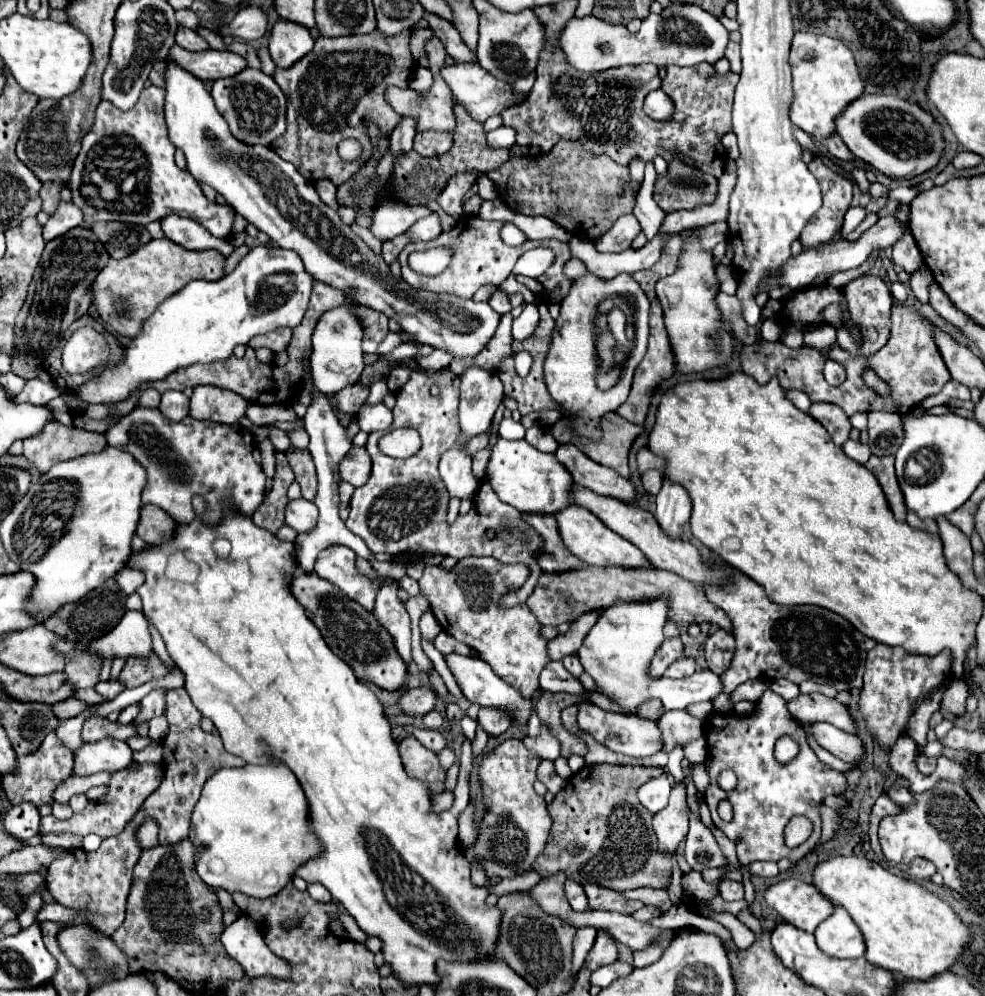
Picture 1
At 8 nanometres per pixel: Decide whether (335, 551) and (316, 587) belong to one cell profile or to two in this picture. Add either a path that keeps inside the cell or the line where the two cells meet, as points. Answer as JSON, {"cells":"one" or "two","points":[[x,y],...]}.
{"cells":"two","points":[[315,571],[320,578],[331,582],[340,590],[343,590],[344,594],[348,595],[348,598],[355,600],[360,606],[371,611]]}

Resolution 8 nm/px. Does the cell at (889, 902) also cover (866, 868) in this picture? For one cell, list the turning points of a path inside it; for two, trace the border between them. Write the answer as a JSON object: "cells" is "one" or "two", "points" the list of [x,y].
{"cells":"one","points":[[879,885]]}

